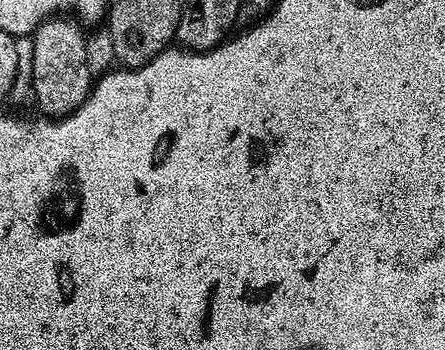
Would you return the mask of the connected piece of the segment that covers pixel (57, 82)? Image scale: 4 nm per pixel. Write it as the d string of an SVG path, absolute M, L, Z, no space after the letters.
M75 18L45 19L30 36L34 53L30 57L34 103L40 106L44 117L72 115L92 92L94 77L86 59L86 31Z

